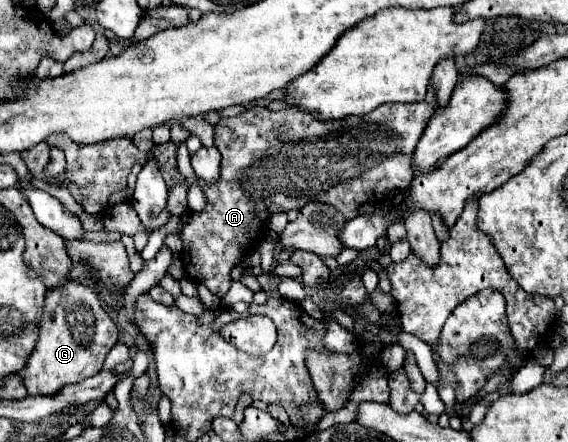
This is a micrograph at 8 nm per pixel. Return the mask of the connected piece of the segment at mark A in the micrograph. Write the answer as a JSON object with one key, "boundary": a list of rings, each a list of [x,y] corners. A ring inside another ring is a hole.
{"boundary":[[[429,86],[429,94],[427,94],[427,98],[423,102],[413,102],[413,104],[383,104],[383,106],[375,108],[373,112],[365,114],[365,116],[347,116],[343,120],[325,120],[325,122],[321,122],[321,120],[311,118],[311,114],[307,110],[301,110],[299,106],[289,106],[289,108],[285,108],[281,112],[271,112],[269,108],[257,106],[257,108],[251,108],[251,110],[247,110],[247,112],[235,116],[235,118],[221,118],[219,124],[217,124],[217,128],[215,128],[215,146],[219,148],[221,158],[223,158],[223,162],[221,162],[221,182],[217,182],[217,186],[205,186],[199,180],[199,184],[203,186],[205,198],[207,198],[207,206],[205,206],[203,212],[193,212],[189,216],[189,220],[187,220],[187,224],[181,230],[181,238],[183,238],[181,260],[183,260],[187,276],[191,280],[195,280],[195,282],[203,282],[213,294],[217,294],[219,298],[223,298],[227,294],[229,286],[231,286],[229,274],[231,274],[233,266],[241,260],[243,252],[247,252],[247,248],[251,248],[251,244],[259,240],[259,234],[253,234],[253,230],[257,230],[257,226],[261,226],[261,224],[267,224],[269,212],[287,212],[291,208],[299,210],[299,208],[303,208],[309,202],[321,202],[321,204],[329,204],[329,206],[337,208],[347,220],[351,220],[351,218],[355,218],[359,214],[359,206],[361,204],[365,204],[365,202],[367,204],[375,204],[375,202],[383,200],[389,192],[407,188],[409,182],[413,180],[413,174],[415,174],[413,168],[411,168],[411,154],[413,154],[413,150],[415,150],[415,146],[417,146],[417,142],[419,142],[419,138],[421,138],[427,122],[435,114],[435,108],[437,108],[437,100],[435,100],[435,94],[433,94],[433,86]]]}

